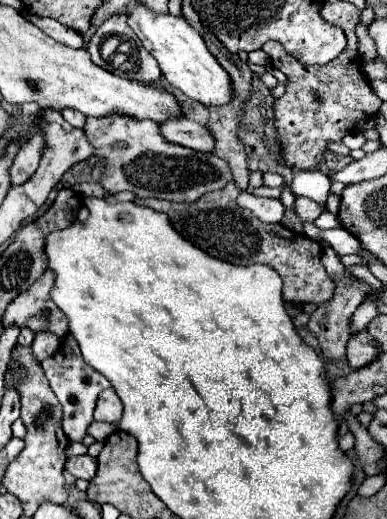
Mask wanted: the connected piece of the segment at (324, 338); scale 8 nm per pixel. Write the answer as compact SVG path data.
M337 282L331 302L321 304L307 324L309 332L317 336L323 358L333 360L345 356L345 344L349 340L349 318L369 292L367 282L353 282L351 286Z

